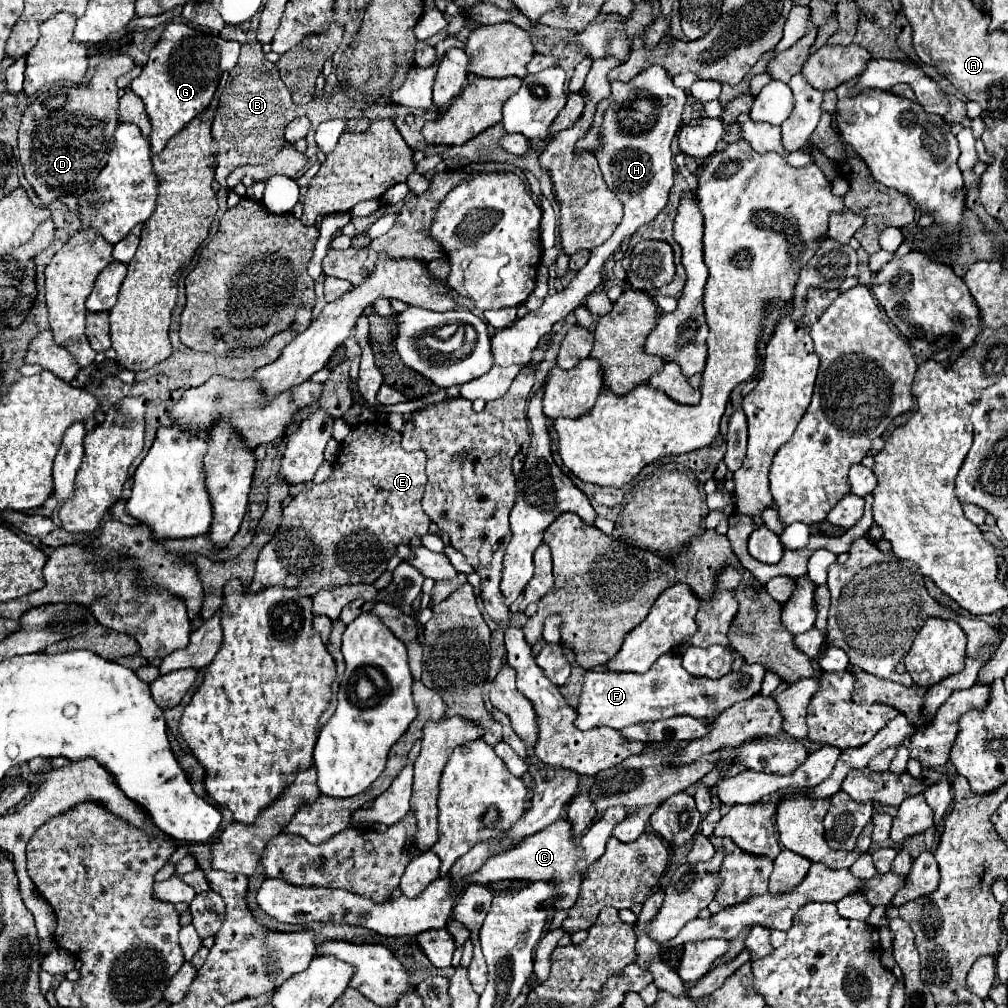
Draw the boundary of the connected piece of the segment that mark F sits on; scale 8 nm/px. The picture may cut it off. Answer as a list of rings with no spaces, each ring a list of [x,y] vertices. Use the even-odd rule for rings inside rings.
[[[681,652],[663,654],[645,674],[635,672],[585,672],[583,690],[577,706],[575,726],[579,730],[589,730],[593,726],[609,726],[609,728],[625,728],[639,722],[655,722],[679,714],[689,714],[693,718],[711,718],[731,708],[735,702],[753,698],[761,692],[761,682],[765,676],[765,668],[759,664],[743,664],[741,670],[729,672],[723,678],[695,678],[687,674],[681,666]]]

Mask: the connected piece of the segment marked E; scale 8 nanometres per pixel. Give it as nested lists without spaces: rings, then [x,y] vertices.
[[[381,422],[355,424],[349,436],[341,442],[341,452],[333,462],[333,474],[327,482],[305,486],[283,508],[279,530],[259,554],[253,592],[267,586],[291,586],[299,588],[305,596],[313,596],[321,588],[361,582],[373,584],[387,570],[387,560],[395,554],[399,544],[409,544],[413,536],[427,534],[431,520],[421,508],[425,482],[425,454],[403,450],[399,432]]]

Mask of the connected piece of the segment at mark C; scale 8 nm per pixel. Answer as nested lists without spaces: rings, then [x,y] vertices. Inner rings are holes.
[[[611,806],[607,808],[607,812],[601,816],[601,820],[597,820],[587,832],[585,832],[585,844],[577,842],[571,838],[571,822],[559,818],[557,822],[553,822],[551,826],[539,830],[539,834],[531,834],[527,838],[523,838],[515,848],[501,852],[497,856],[491,856],[481,870],[469,874],[467,878],[463,878],[463,886],[467,884],[483,884],[489,886],[491,882],[499,882],[499,880],[551,880],[557,882],[557,898],[555,898],[555,906],[557,908],[571,908],[577,900],[579,894],[579,884],[583,878],[583,872],[589,864],[593,864],[605,850],[605,842],[611,838],[611,830],[617,822],[621,822],[625,818],[625,806]],[[567,896],[567,902],[559,902],[561,898]]]

